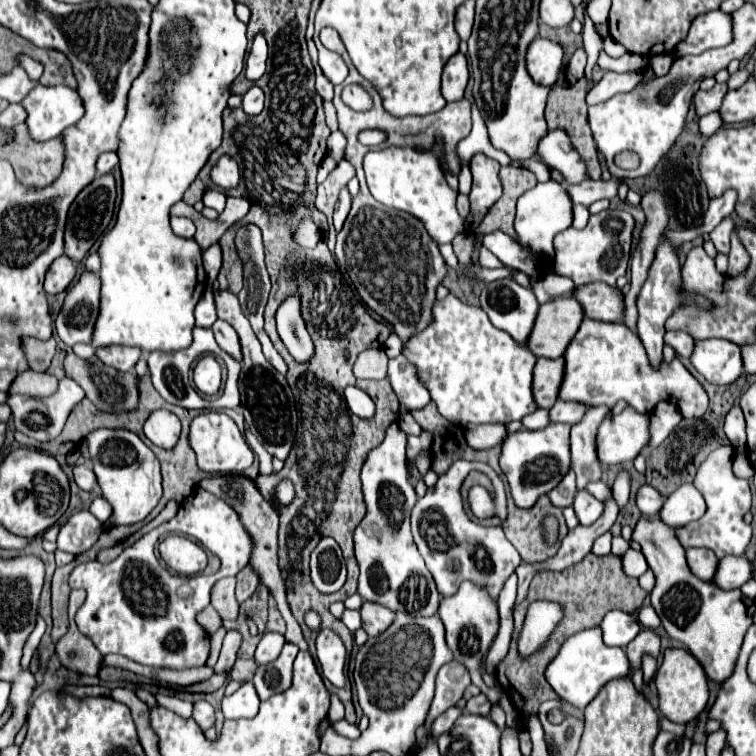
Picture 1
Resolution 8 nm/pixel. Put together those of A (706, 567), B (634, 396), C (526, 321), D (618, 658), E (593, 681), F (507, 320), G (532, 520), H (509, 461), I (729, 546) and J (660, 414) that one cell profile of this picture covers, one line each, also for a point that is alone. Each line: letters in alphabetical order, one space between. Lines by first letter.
A
B
C F
D E
G
H
I
J

